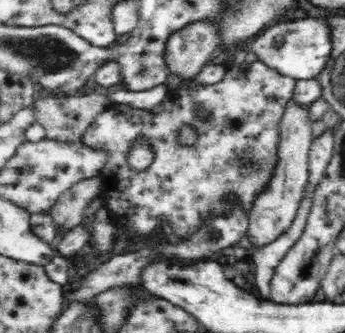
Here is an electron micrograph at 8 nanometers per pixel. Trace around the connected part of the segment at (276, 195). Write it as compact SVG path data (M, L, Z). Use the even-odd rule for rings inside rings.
M296 100L286 104L280 122L277 164L273 176L265 190L257 194L248 214L246 235L253 249L268 245L280 237L290 226L304 197L309 176L308 156L313 140L309 106L301 106Z

